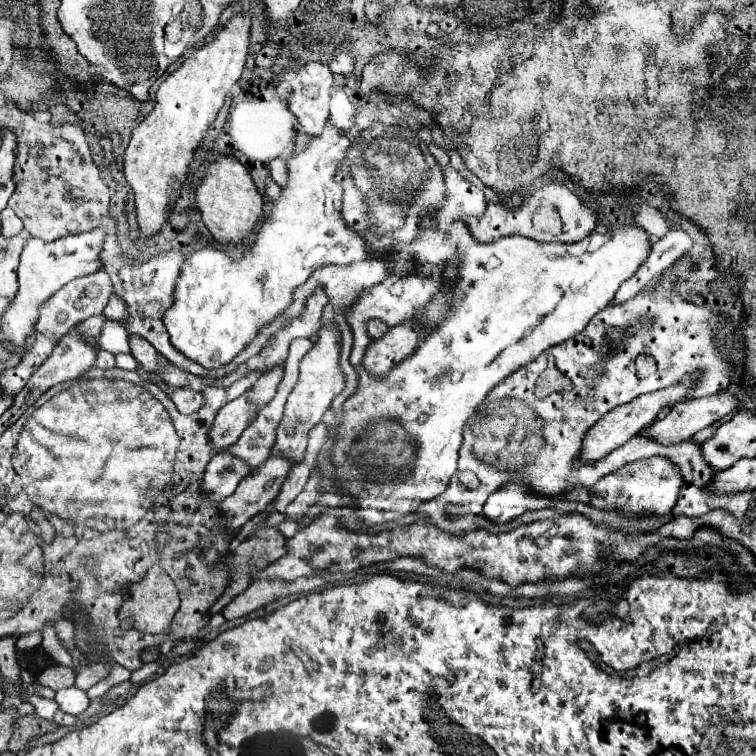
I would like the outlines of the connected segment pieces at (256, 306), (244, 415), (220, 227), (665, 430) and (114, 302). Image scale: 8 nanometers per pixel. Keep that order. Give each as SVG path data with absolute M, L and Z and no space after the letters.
M264 230L258 232L258 276L240 276L240 260L228 258L228 254L222 250L202 248L194 252L180 268L174 290L174 304L164 312L162 318L170 332L172 346L208 370L232 362L258 336L262 326L270 324L274 316L280 316L282 310L292 304L292 290L304 284L312 272L314 244L306 244L304 240L264 240Z
M240 396L236 400L224 404L218 410L218 414L212 422L212 428L208 432L210 444L218 452L228 448L232 442L236 442L240 438L244 428L248 428L248 424L252 424L254 418L256 418L256 410L254 410L252 402L248 402L246 396Z
M218 156L216 162L208 166L206 176L196 190L196 204L214 240L224 246L230 246L230 244L236 246L246 242L248 234L262 218L264 196L258 192L252 176L238 160L232 160L230 156Z
M718 392L698 400L678 402L670 408L670 414L644 428L640 434L660 444L678 444L692 438L698 430L714 424L722 416L736 412L738 400L726 392Z
M112 296L110 300L108 300L108 304L106 304L106 308L104 308L104 316L108 318L108 320L124 320L124 318L128 318L128 314L124 312L124 302L118 298L118 296Z

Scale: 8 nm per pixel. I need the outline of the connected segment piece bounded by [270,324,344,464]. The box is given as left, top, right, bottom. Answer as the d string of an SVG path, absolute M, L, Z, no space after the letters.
M336 324L324 326L320 330L320 340L300 362L300 378L286 400L284 416L276 428L276 442L270 450L272 456L276 456L276 454L284 456L292 464L300 464L304 460L310 428L320 422L320 418L328 410L332 398L338 396L344 388L344 376L338 366L338 354L340 354L340 330Z

